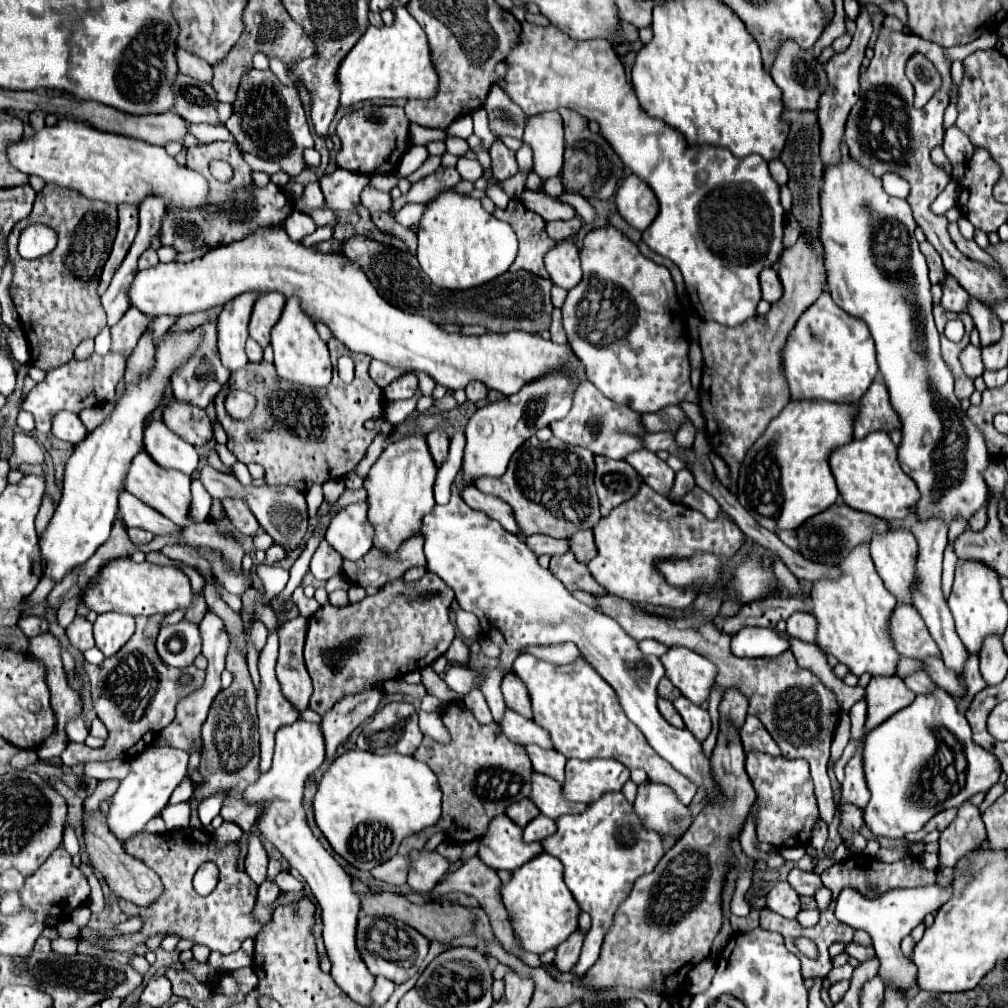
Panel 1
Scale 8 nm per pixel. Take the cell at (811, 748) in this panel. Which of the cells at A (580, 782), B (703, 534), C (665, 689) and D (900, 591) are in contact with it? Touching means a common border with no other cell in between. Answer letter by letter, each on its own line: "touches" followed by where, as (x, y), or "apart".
A: apart
B: touches (622, 598)
C: apart
D: apart

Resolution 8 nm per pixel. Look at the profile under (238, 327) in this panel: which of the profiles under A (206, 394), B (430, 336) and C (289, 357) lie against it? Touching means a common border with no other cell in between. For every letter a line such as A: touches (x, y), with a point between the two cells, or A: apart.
A: touches (218, 350)
B: touches (241, 294)
C: apart

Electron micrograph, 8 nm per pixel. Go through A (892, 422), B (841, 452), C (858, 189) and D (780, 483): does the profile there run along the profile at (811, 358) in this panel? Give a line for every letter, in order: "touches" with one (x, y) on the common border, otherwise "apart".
A: touches (866, 389)
B: apart
C: touches (863, 323)
D: touches (824, 400)

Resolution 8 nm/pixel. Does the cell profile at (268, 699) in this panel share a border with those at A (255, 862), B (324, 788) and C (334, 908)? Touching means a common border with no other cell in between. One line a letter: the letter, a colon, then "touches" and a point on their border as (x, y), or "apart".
A: touches (258, 732)
B: apart
C: touches (273, 743)

